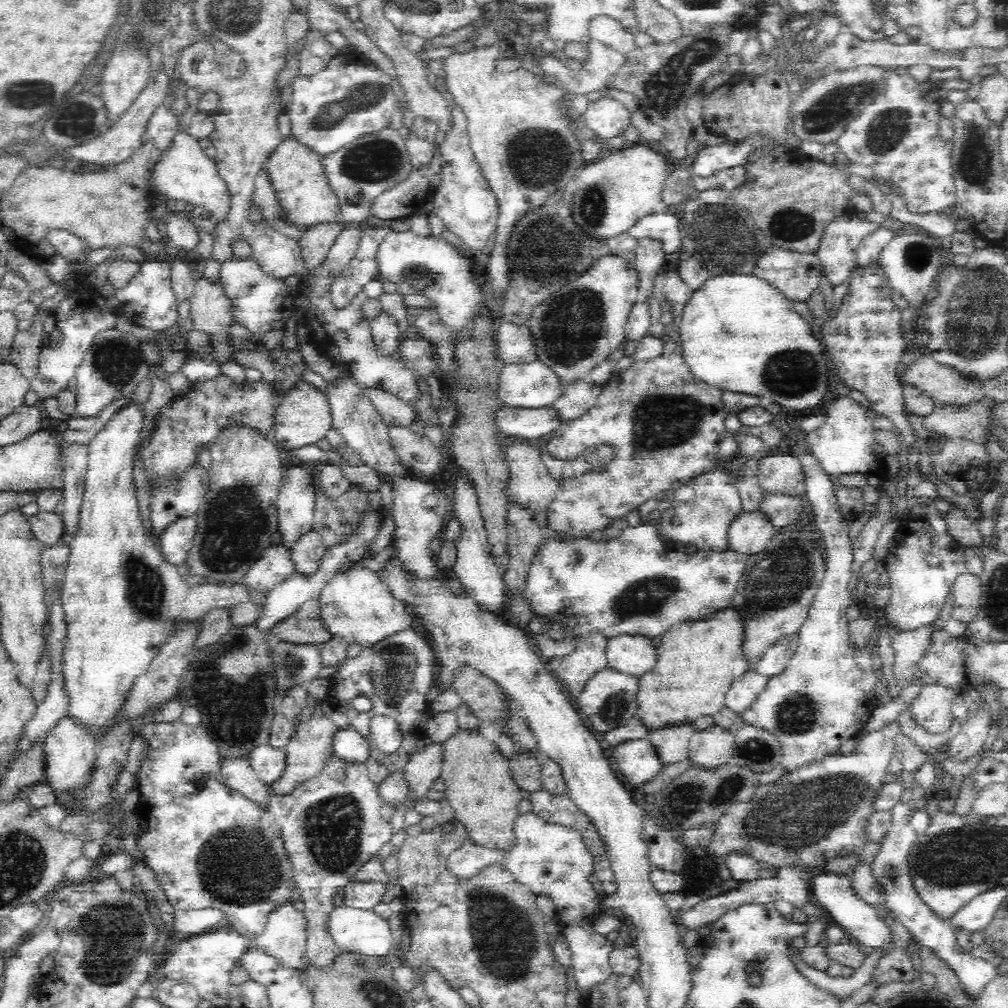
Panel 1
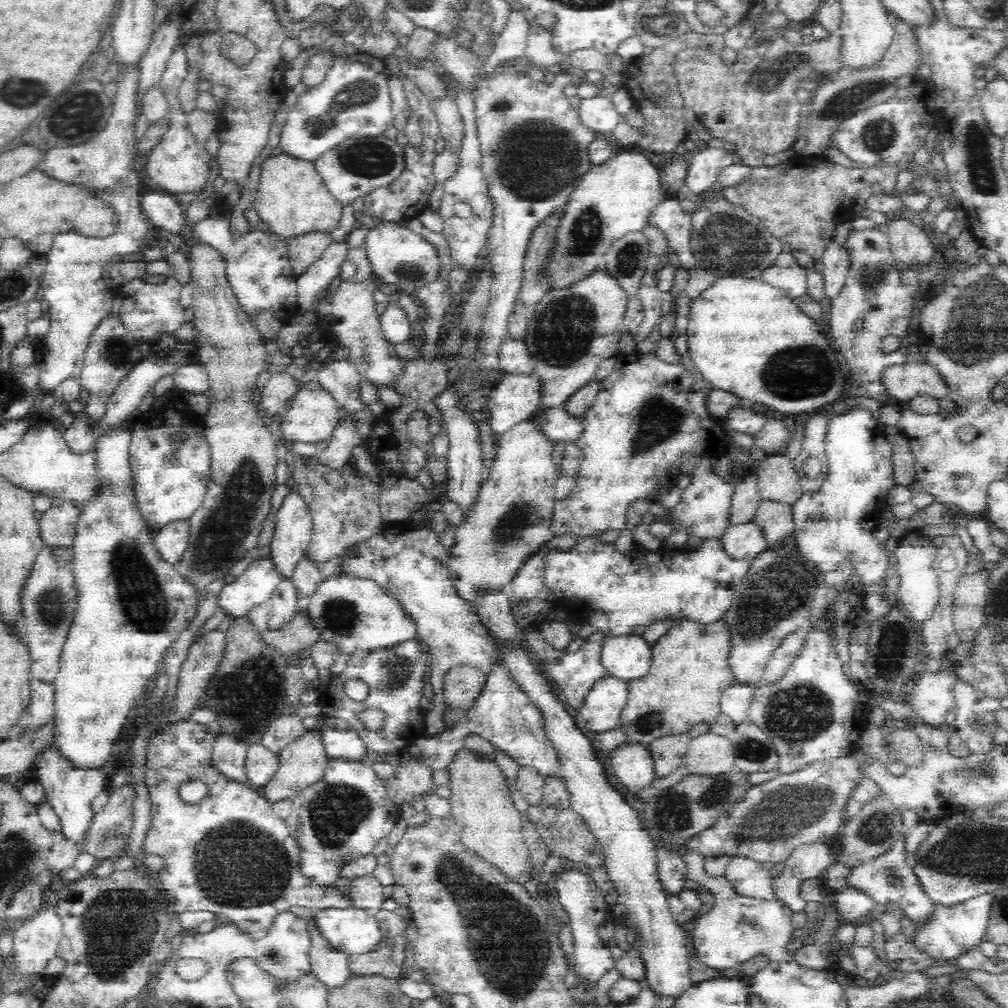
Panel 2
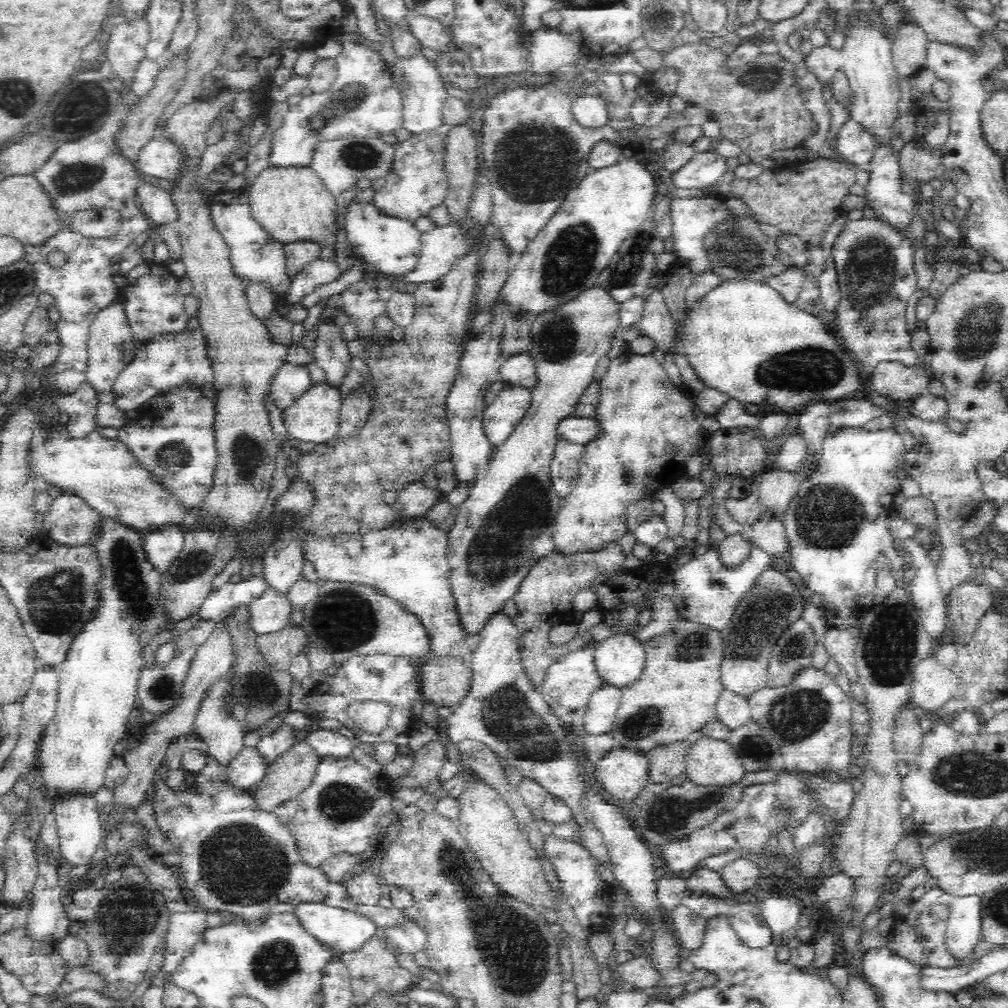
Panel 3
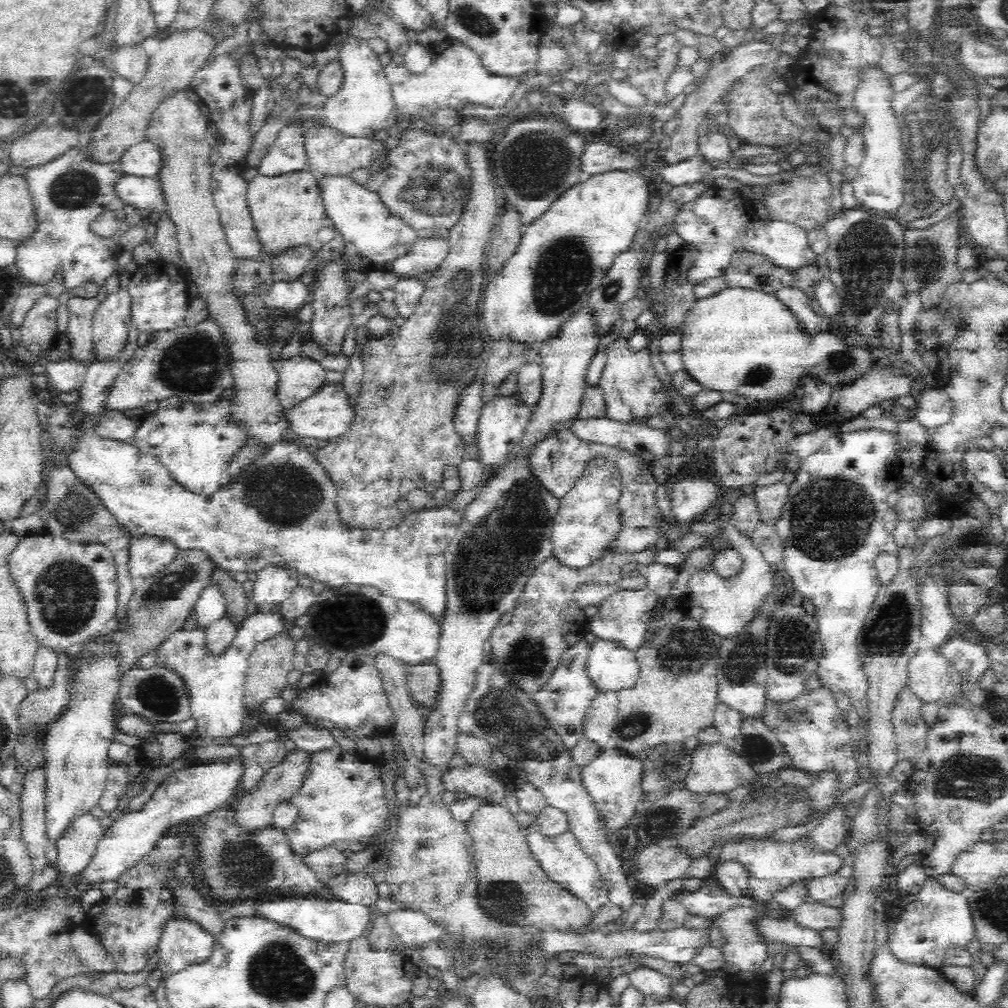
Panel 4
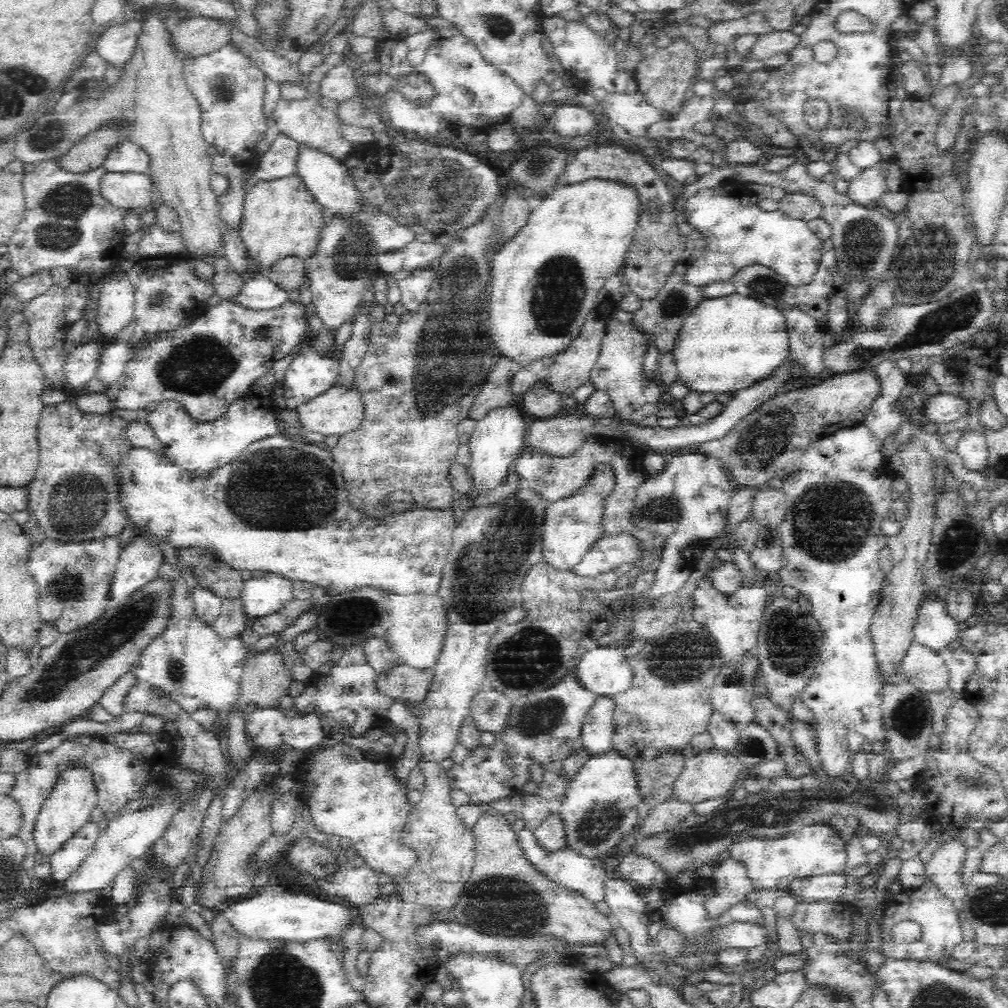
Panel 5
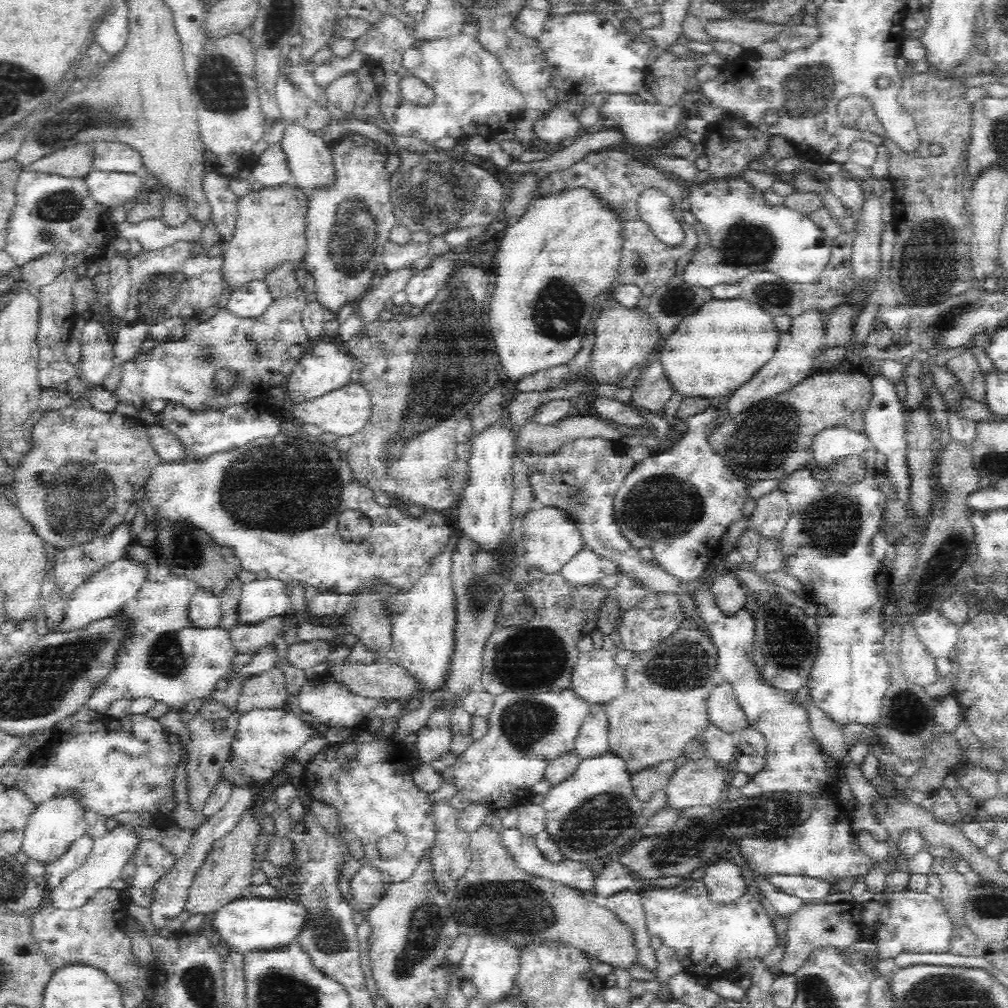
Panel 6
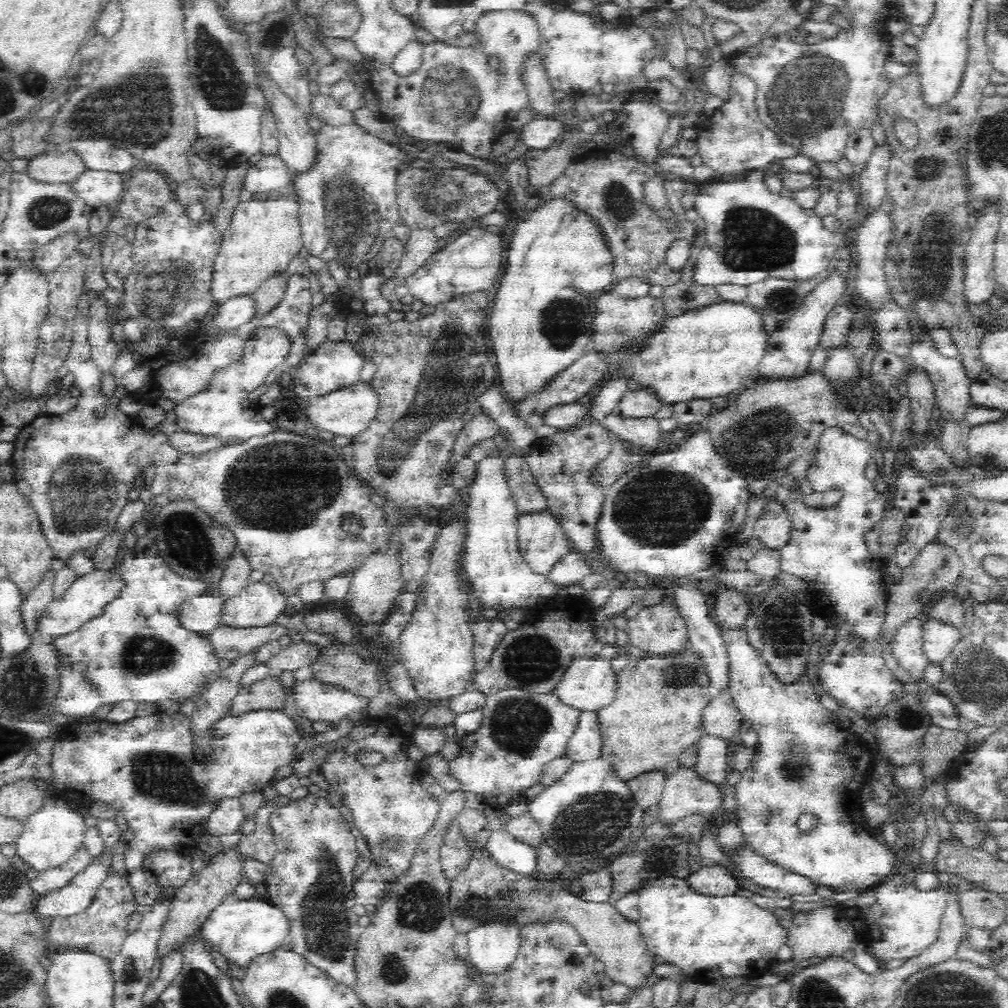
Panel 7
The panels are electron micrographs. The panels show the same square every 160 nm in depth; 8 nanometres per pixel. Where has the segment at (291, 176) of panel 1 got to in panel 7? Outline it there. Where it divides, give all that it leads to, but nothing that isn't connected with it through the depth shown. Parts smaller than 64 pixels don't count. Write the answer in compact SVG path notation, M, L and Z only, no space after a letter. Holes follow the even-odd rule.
M290 190L267 200L248 200L236 205L212 269L210 297L215 306L252 295L266 280L286 274L289 263L303 248L298 209L297 198Z

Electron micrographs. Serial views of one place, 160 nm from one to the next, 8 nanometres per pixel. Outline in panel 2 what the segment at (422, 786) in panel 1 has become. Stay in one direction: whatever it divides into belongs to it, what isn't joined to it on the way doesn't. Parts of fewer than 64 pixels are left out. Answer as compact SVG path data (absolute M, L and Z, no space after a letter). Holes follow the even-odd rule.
M492 663L485 673L481 693L474 699L469 709L459 711L459 717L450 729L433 740L420 742L420 758L423 758L434 771L438 771L453 762L463 749L463 742L471 735L478 735L490 741L491 747L501 750L512 758L518 767L529 767L544 779L562 780L561 758L557 748L546 733L542 709L530 699L528 693L520 687L510 669L504 663Z

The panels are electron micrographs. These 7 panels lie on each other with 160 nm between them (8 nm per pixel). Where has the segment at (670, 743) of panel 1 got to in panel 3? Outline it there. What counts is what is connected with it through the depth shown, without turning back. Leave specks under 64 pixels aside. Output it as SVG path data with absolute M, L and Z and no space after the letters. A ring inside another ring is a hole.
M686 740L650 750L646 754L649 762L648 783L663 784L681 776L685 772L686 756L691 746Z

